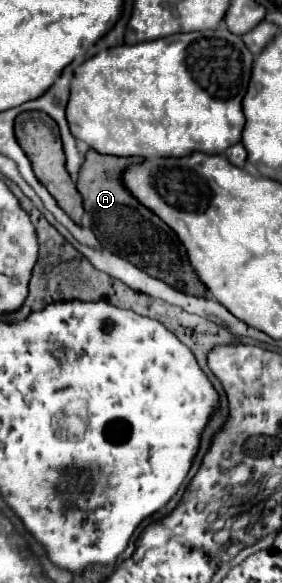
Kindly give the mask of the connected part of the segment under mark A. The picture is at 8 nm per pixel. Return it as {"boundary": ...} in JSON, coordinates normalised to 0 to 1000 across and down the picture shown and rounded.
{"boundary":[[[326,254],[305,261],[305,274],[284,288],[270,319],[298,343],[298,364],[326,398],[340,401],[340,408],[369,425],[461,446],[532,473],[596,484],[638,501],[667,501],[688,508],[730,504],[730,494],[695,477],[631,405],[546,364],[511,357],[468,333],[454,333],[447,322],[433,319],[426,298],[461,278],[468,271],[369,268]]]}

